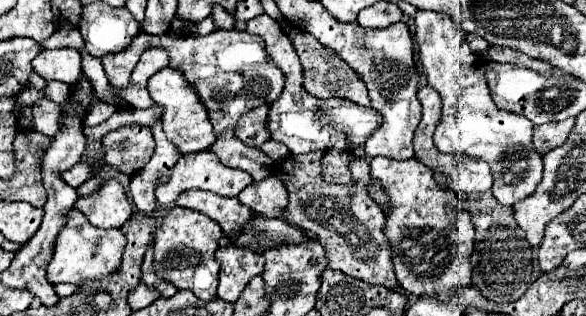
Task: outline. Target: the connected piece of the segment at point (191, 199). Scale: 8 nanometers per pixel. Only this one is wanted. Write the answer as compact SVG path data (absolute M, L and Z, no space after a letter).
M188 190L178 198L178 206L198 210L218 222L226 236L236 234L246 220L252 216L250 208L240 204L236 198L220 198L212 192L202 192L202 190Z

